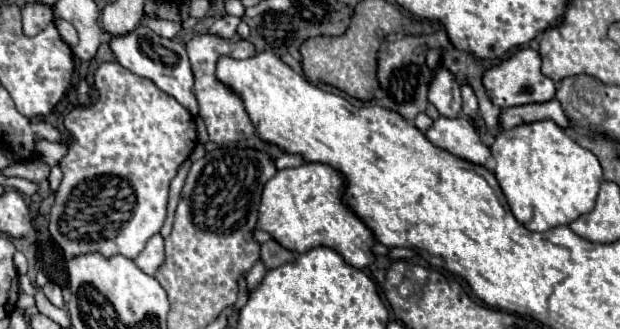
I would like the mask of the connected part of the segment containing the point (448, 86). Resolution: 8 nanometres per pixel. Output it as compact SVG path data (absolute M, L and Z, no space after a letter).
M443 64L437 66L433 84L429 88L429 102L435 104L439 114L459 114L461 112L461 92L455 76Z

